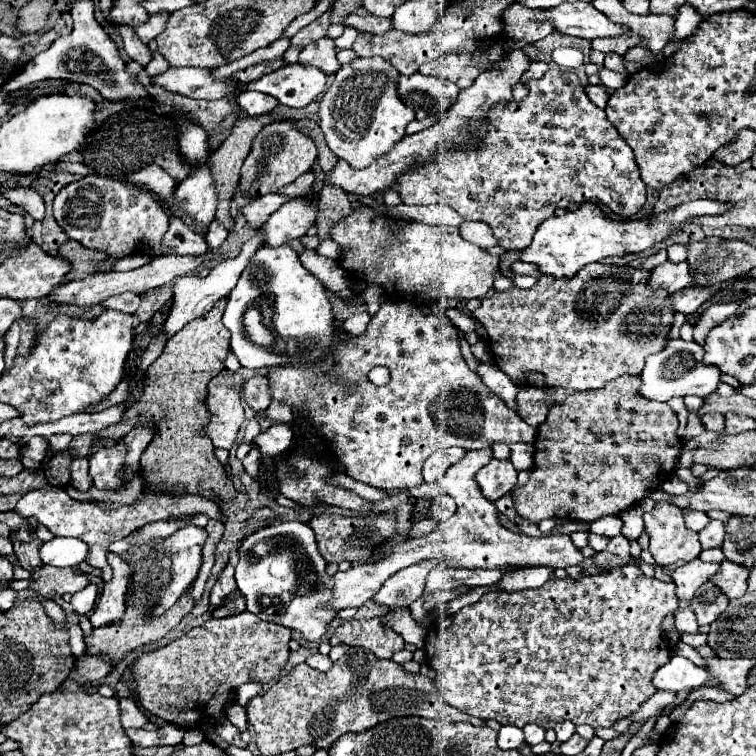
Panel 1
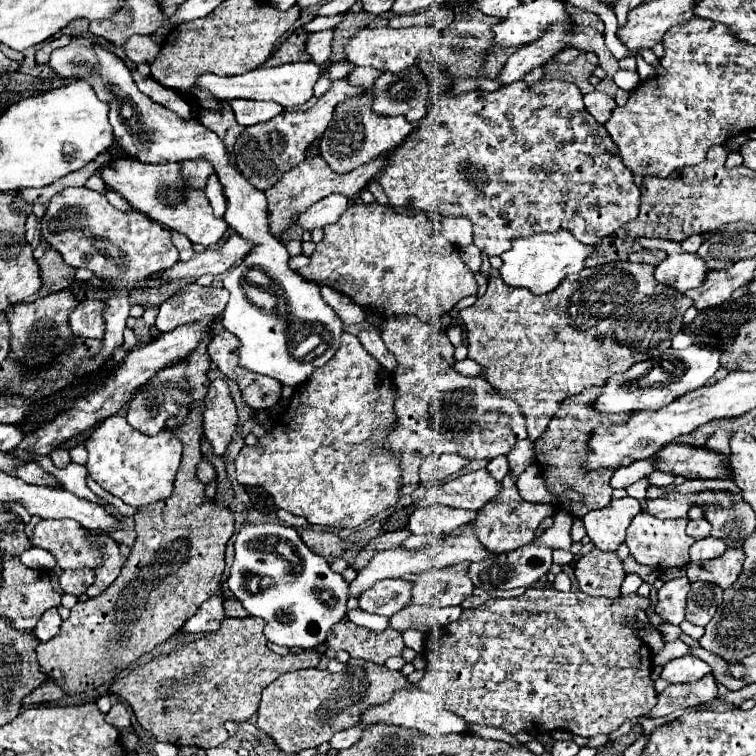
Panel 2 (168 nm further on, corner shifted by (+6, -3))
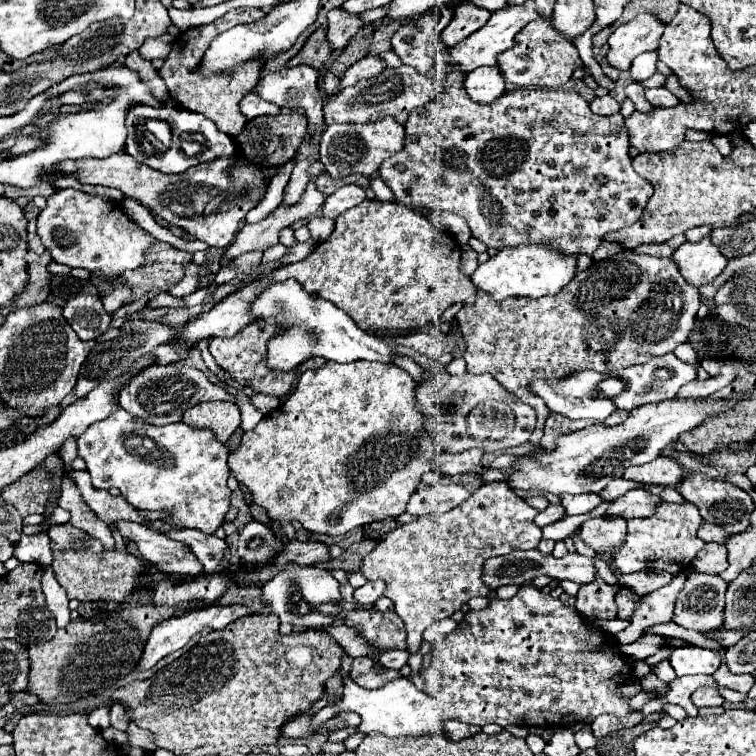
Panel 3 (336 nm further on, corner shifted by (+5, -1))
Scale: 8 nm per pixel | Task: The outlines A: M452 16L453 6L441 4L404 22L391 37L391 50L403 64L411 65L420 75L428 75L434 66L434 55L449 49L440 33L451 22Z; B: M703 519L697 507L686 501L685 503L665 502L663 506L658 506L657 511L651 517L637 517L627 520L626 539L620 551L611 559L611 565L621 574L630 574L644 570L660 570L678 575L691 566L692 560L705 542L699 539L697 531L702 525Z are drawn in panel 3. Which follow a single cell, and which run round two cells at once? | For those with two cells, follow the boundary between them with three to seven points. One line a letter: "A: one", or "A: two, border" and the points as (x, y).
A: one
B: one

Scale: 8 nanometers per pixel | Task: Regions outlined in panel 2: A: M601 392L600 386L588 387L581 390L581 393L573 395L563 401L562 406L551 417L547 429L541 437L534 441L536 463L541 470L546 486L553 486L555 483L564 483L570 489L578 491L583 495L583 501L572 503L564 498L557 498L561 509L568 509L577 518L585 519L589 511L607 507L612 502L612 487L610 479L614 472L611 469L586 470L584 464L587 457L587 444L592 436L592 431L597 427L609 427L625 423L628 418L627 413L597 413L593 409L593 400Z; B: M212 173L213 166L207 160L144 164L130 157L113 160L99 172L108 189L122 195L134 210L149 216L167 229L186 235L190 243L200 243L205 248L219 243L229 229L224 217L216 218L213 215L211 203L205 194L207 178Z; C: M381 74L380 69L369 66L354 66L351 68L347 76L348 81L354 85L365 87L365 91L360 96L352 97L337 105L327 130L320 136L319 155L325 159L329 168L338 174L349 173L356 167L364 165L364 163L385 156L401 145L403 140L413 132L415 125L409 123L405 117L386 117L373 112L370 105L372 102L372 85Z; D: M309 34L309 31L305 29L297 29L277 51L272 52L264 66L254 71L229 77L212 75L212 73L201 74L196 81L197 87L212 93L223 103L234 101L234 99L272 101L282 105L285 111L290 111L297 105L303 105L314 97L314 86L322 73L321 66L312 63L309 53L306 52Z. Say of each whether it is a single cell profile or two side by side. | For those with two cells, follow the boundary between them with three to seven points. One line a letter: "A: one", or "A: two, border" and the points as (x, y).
A: one
B: two, border (180, 163), (181, 175), (185, 180), (195, 188), (203, 190)
C: one
D: two, border (311, 61), (296, 61), (274, 66), (264, 66)

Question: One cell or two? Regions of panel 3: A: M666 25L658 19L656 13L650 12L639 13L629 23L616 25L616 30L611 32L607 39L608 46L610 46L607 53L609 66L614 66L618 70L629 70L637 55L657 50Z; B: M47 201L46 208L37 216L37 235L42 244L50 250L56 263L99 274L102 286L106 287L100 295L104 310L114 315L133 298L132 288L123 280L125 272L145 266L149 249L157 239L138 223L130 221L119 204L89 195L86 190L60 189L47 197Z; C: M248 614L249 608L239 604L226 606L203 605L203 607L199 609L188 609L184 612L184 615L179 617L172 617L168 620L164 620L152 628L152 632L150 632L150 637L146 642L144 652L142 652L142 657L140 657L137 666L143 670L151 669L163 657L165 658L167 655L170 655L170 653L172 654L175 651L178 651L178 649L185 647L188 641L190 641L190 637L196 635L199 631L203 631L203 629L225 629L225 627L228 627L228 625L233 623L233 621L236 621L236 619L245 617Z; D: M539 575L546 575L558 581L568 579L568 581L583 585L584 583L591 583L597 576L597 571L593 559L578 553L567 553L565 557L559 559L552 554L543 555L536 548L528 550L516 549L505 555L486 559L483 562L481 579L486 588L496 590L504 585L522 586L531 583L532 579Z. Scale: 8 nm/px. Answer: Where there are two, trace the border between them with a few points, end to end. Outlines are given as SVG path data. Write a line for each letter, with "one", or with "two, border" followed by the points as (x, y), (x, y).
A: one
B: one
C: one
D: one

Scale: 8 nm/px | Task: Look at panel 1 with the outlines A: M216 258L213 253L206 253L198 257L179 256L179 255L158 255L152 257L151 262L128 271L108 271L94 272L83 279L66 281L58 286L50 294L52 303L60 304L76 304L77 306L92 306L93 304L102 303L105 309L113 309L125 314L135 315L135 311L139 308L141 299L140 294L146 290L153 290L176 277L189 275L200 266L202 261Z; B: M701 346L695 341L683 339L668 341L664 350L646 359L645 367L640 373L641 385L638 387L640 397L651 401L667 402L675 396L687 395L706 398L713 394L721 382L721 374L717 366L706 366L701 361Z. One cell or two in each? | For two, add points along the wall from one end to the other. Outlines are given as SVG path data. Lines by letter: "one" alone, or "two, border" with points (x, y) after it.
A: two, border (138, 295), (133, 291), (127, 290), (110, 295), (102, 303)
B: one

